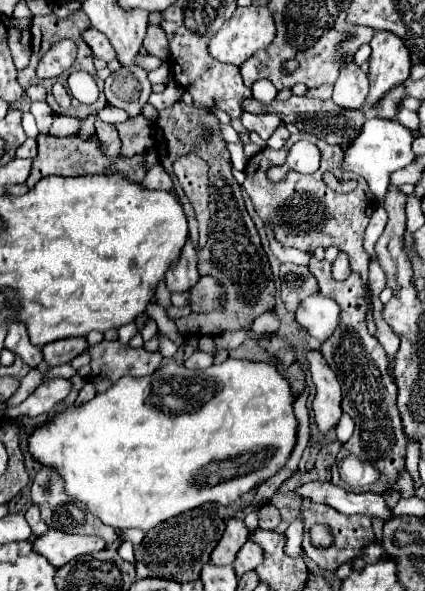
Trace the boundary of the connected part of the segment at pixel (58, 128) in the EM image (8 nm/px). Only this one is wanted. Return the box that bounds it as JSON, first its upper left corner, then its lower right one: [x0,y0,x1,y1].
[49,115,80,137]

